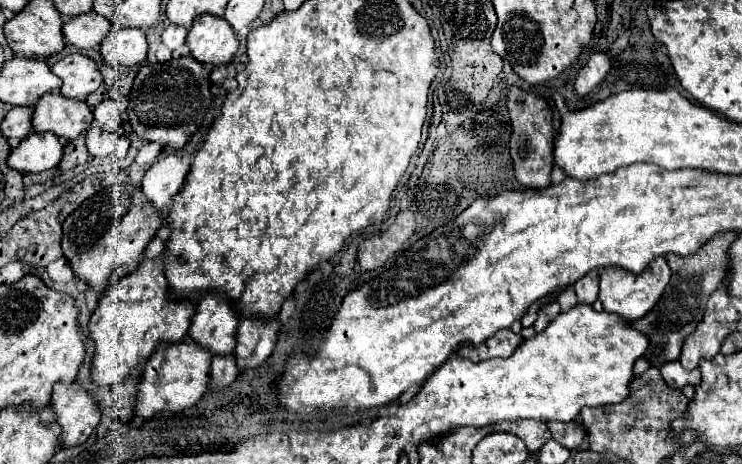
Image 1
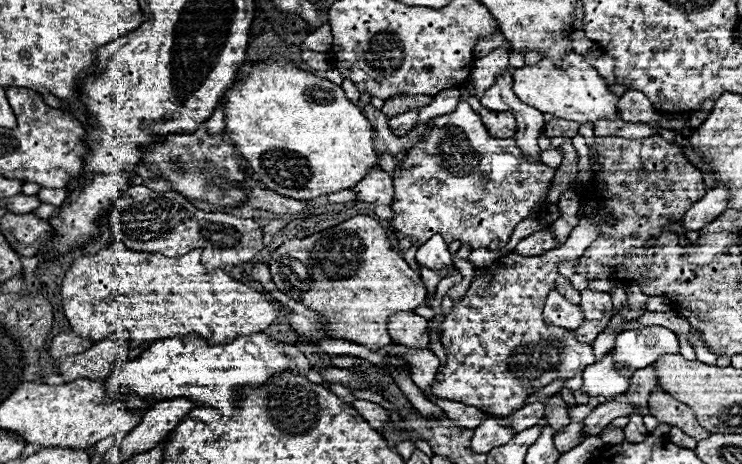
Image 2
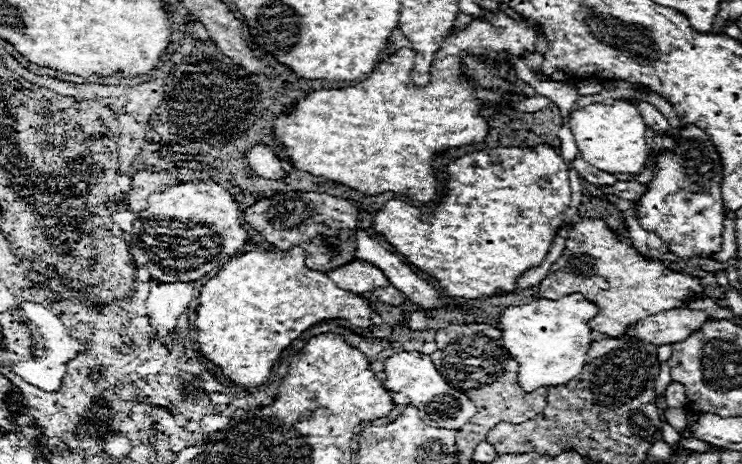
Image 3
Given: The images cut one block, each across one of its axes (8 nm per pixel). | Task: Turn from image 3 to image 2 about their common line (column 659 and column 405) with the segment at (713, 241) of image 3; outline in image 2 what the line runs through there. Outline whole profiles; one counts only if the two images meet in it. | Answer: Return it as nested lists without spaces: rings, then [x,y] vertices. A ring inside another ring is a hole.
[[[460,102],[454,112],[434,118],[426,138],[408,150],[404,162],[400,164],[400,170],[394,172],[392,210],[396,212],[396,216],[392,222],[396,230],[400,230],[404,236],[412,240],[418,240],[420,244],[428,240],[432,234],[442,234],[448,244],[460,240],[462,244],[470,244],[472,250],[474,248],[496,250],[508,242],[518,222],[522,222],[534,210],[546,204],[546,194],[554,174],[556,174],[554,168],[542,162],[530,162],[526,156],[522,156],[514,138],[502,140],[490,136],[480,116],[466,102]],[[458,222],[464,224],[462,230],[458,228]]]

